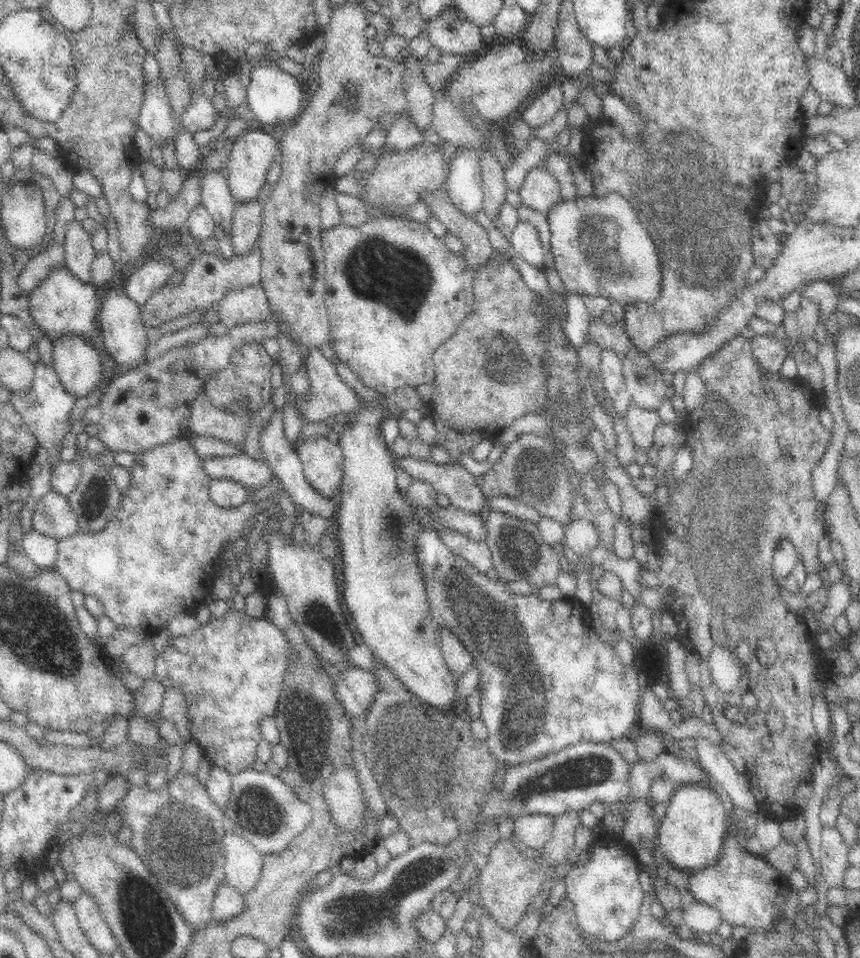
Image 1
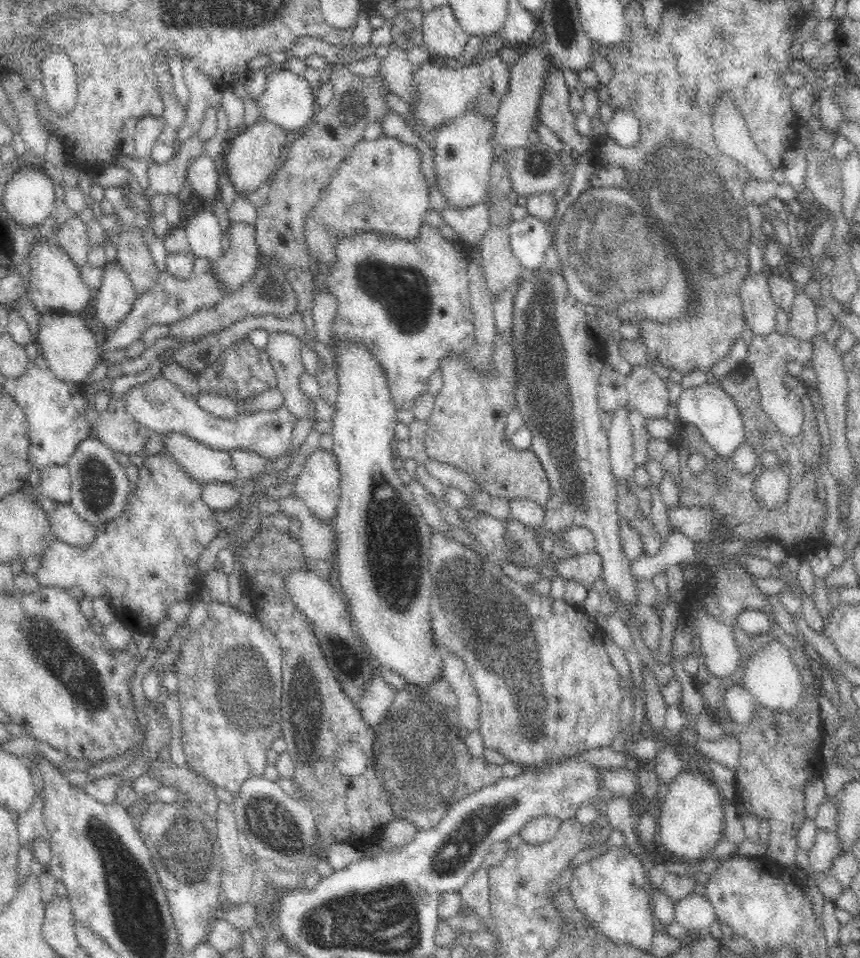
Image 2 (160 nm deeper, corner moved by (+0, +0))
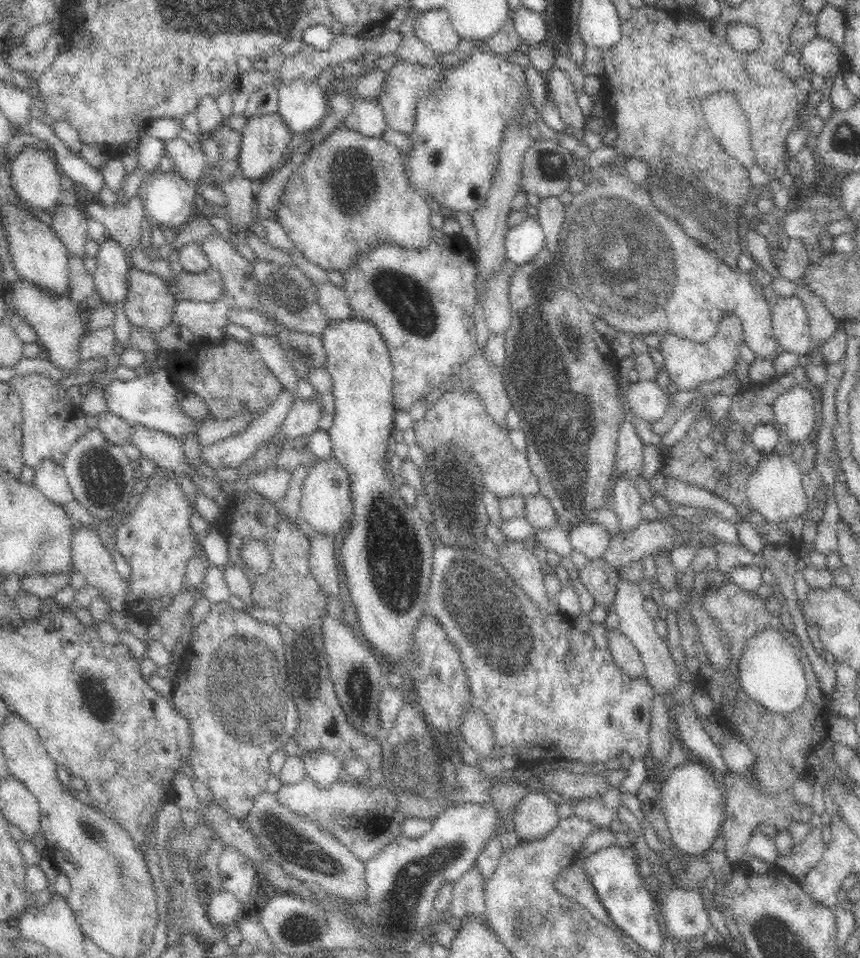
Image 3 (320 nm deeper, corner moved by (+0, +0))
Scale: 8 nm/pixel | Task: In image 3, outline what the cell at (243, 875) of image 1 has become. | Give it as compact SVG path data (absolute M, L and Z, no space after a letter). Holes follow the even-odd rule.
M229 891L215 895L210 893L205 901L208 920L220 928L232 928L242 915L249 912L240 907L238 900Z

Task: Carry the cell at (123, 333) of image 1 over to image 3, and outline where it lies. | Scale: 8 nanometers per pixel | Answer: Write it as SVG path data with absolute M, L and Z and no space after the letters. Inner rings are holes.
M105 233L103 242L98 244L95 259L95 291L102 296L104 303L115 305L123 302L130 286L129 268L123 248L115 238Z

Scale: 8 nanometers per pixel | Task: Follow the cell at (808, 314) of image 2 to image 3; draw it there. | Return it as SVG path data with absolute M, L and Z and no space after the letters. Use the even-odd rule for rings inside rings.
M776 294L774 296L774 302L770 304L770 308L773 336L777 341L779 351L790 352L792 354L798 354L798 357L804 357L810 351L810 346L812 346L810 318L804 309L804 304L795 294L788 297Z

